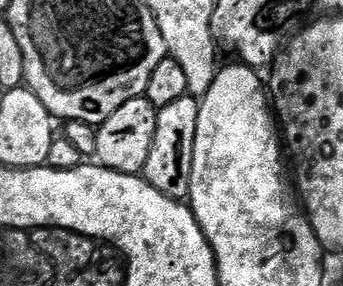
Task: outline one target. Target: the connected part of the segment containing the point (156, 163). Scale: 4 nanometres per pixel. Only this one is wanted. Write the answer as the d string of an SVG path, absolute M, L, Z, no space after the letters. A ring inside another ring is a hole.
M186 94L178 97L178 101L170 101L170 105L159 108L156 113L154 129L154 145L150 149L150 157L144 166L142 177L154 189L166 193L171 199L187 200L190 189L190 169L194 161L194 133L198 133L198 113L200 99Z

